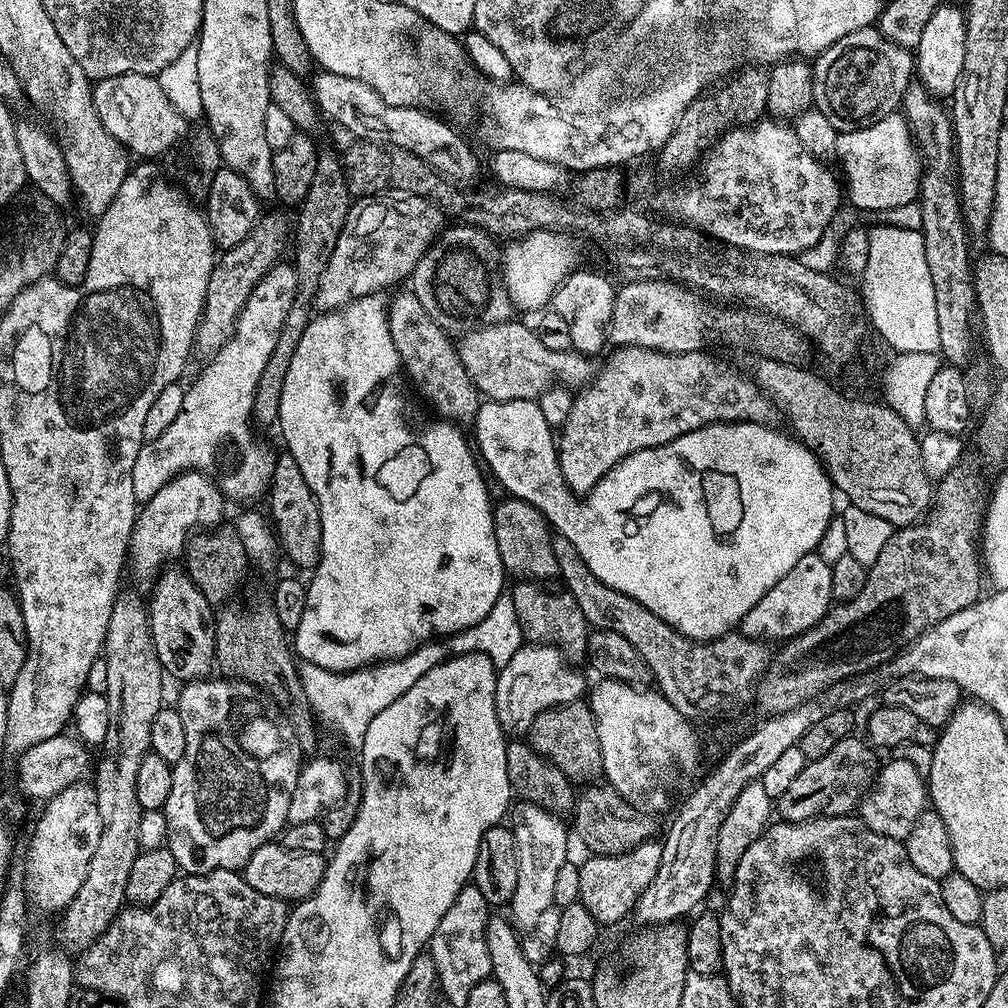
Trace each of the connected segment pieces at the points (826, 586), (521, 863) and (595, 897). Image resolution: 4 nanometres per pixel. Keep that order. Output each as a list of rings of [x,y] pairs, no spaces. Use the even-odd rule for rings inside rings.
[[[809,554],[798,558],[780,578],[758,598],[758,602],[742,618],[738,629],[741,636],[751,640],[769,642],[768,640],[787,641],[807,633],[819,620],[825,619],[828,609],[832,607],[832,564],[819,554]]]
[[[521,803],[519,807],[516,812],[516,824],[514,823],[518,850],[518,884],[514,886],[514,894],[510,901],[510,909],[512,908],[510,919],[517,929],[523,930],[534,927],[543,918],[544,911],[553,907],[554,881],[560,867],[569,863],[570,856],[568,856],[568,832],[564,829],[565,821],[561,817],[554,816],[533,804]]]
[[[655,839],[647,840],[644,844],[638,845],[634,850],[617,856],[589,855],[588,861],[580,864],[580,887],[579,903],[586,906],[597,924],[607,926],[616,924],[624,915],[635,909],[645,890],[650,887],[656,876],[662,872],[660,863],[665,863],[664,848],[656,844]]]

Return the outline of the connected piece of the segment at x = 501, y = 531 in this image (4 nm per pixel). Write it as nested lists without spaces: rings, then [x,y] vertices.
[[[504,498],[495,505],[492,517],[496,526],[498,552],[502,558],[502,566],[509,577],[519,578],[524,582],[548,582],[556,580],[560,575],[558,558],[554,558],[552,538],[553,529],[543,512],[539,512],[533,504],[525,500]]]

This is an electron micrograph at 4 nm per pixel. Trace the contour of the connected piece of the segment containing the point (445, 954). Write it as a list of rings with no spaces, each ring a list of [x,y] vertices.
[[[469,882],[458,894],[458,898],[454,898],[454,906],[450,906],[450,910],[446,910],[446,914],[442,914],[442,922],[438,922],[438,930],[434,930],[430,941],[430,955],[434,958],[438,988],[439,991],[444,991],[445,998],[452,1004],[467,1005],[470,992],[474,990],[474,986],[478,986],[492,975],[490,950],[486,950],[486,942],[484,941],[489,915],[490,906],[486,902],[486,898],[482,898],[482,890],[478,890],[476,883]]]

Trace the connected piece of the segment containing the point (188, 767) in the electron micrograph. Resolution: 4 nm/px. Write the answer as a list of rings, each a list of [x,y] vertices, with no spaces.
[[[197,678],[185,683],[181,687],[184,689],[180,692],[180,701],[175,701],[174,704],[176,711],[179,712],[182,718],[182,726],[186,726],[186,754],[182,754],[182,758],[177,764],[172,765],[170,798],[166,798],[162,811],[166,818],[166,830],[168,831],[166,846],[174,854],[177,869],[189,876],[204,876],[208,872],[217,872],[223,868],[231,868],[233,870],[243,869],[244,864],[254,854],[254,850],[258,850],[263,844],[275,841],[286,827],[290,798],[294,794],[294,786],[298,782],[302,767],[301,761],[296,761],[288,753],[288,748],[284,745],[284,740],[280,737],[280,732],[276,729],[274,721],[267,720],[266,717],[252,712],[251,706],[244,704],[244,696],[239,692],[239,690],[241,691],[239,687],[233,686],[231,683],[225,682],[220,678],[215,678],[216,680],[212,679]]]

